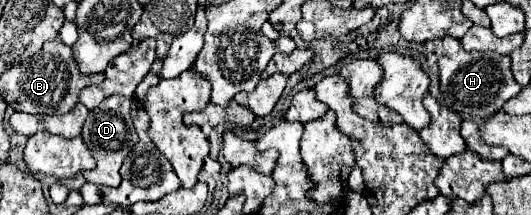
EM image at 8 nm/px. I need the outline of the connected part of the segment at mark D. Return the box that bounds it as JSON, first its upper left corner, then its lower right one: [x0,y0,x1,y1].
[81,95,137,187]

